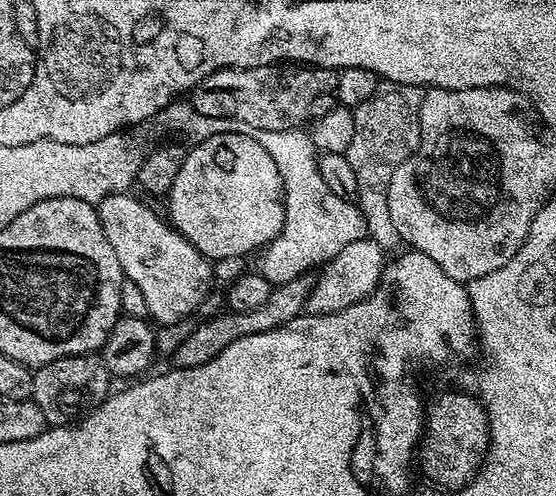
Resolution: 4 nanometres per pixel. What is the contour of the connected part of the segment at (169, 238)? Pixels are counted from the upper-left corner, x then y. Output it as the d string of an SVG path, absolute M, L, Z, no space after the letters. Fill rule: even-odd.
M131 192L111 194L97 204L101 228L109 244L113 244L113 252L117 252L124 279L141 288L141 296L149 304L149 315L156 323L191 318L212 289L212 263L192 242L182 238L174 226L164 219L163 223L133 195Z

